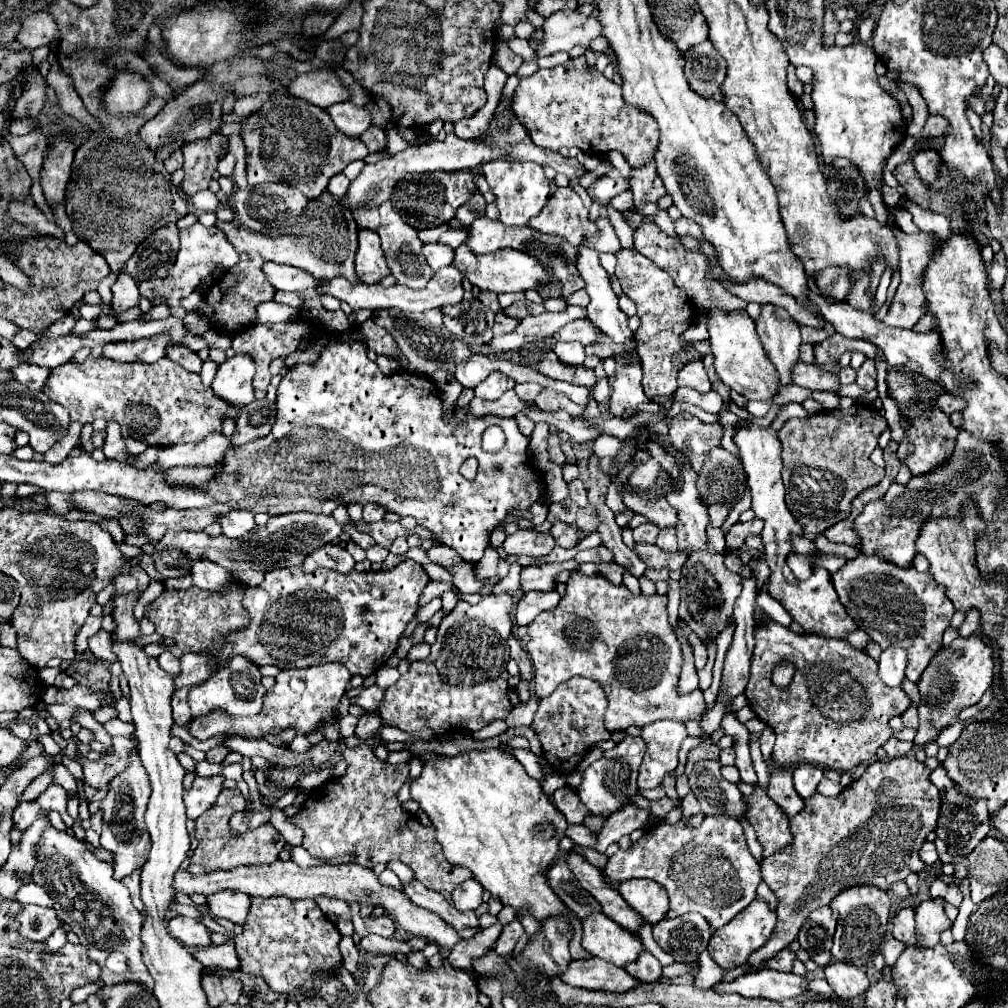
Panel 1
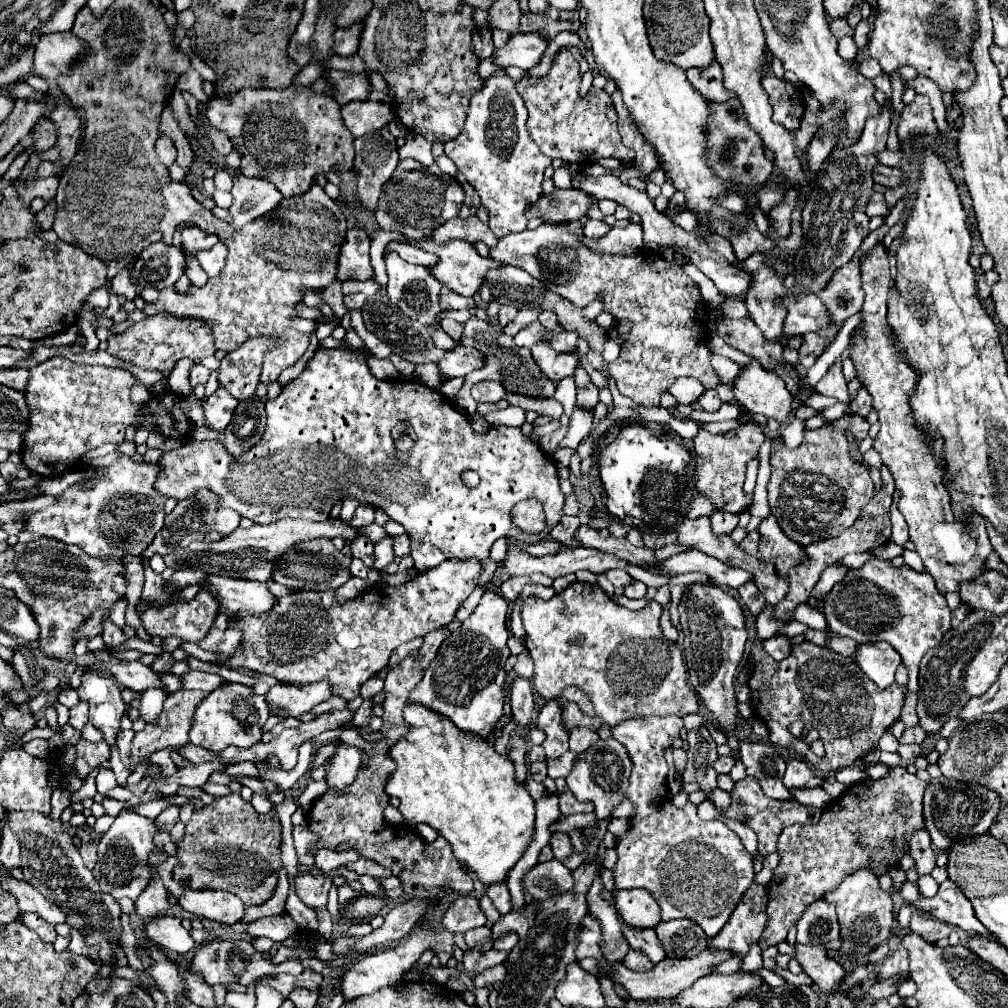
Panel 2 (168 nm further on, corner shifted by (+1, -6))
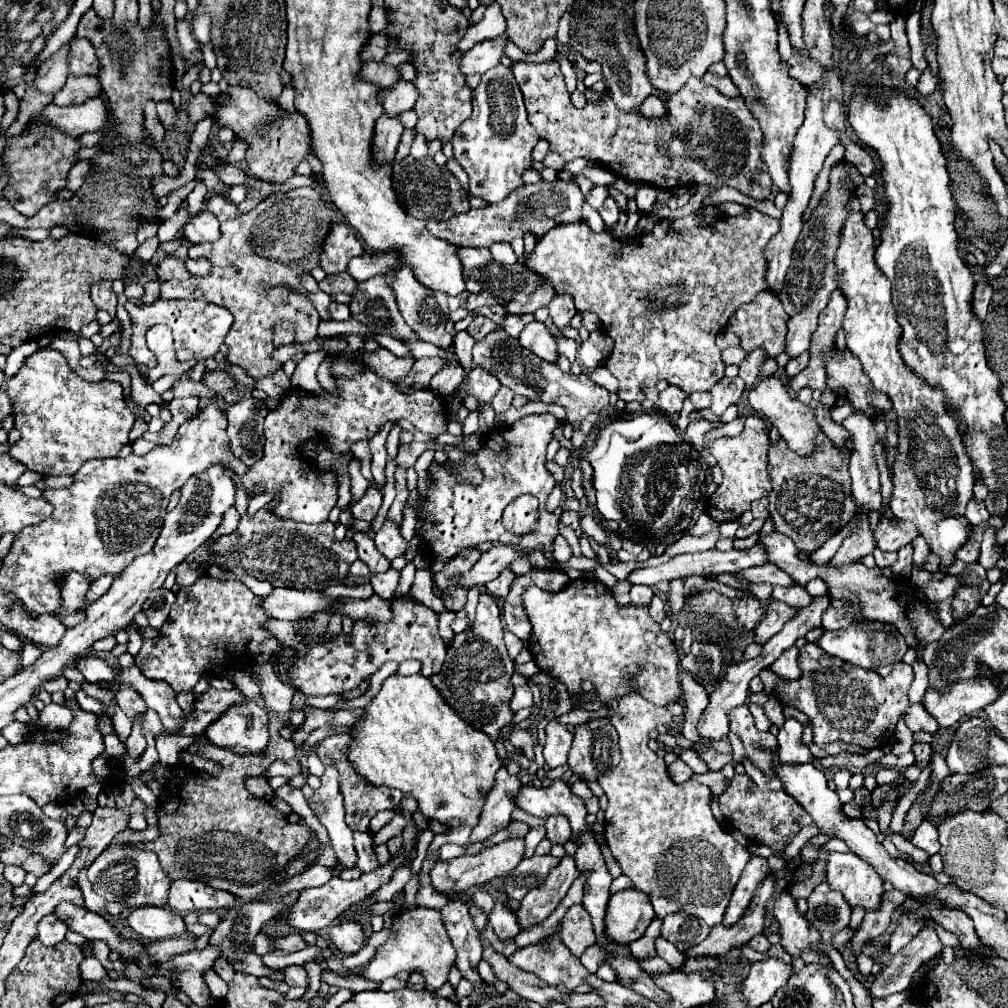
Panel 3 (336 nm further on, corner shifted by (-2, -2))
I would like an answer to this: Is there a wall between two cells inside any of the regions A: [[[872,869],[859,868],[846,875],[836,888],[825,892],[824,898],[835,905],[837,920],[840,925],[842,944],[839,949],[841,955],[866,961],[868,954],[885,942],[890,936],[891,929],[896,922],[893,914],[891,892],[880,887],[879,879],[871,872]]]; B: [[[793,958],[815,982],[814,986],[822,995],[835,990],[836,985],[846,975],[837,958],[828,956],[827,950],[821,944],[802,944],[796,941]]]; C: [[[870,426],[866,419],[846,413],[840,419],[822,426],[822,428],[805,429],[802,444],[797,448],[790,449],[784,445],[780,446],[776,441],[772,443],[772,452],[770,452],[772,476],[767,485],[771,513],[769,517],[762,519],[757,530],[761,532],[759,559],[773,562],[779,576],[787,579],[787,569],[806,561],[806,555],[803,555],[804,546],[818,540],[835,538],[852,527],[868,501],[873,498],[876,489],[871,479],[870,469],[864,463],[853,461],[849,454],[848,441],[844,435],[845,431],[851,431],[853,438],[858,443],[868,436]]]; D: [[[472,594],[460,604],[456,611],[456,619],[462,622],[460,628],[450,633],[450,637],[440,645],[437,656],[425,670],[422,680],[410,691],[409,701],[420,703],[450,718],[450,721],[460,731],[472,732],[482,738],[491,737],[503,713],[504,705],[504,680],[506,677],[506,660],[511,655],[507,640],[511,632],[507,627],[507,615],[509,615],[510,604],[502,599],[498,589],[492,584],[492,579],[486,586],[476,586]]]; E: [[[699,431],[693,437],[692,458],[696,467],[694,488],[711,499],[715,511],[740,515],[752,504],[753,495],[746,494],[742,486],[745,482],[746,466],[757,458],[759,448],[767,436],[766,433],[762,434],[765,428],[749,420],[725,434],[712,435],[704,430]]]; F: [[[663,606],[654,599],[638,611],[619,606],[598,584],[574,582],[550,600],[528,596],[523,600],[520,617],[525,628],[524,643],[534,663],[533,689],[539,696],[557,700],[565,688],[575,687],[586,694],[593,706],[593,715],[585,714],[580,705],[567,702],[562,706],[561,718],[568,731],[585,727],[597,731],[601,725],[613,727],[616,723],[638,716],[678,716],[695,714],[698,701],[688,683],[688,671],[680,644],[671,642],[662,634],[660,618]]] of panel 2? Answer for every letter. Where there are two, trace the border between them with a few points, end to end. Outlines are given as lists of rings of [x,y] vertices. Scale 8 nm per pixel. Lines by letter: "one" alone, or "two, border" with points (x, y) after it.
A: one
B: one
C: two, border (772, 512), (781, 530), (802, 547)
D: two, border (495, 589), (487, 590), (479, 598), (475, 609), (462, 622)
E: one
F: one

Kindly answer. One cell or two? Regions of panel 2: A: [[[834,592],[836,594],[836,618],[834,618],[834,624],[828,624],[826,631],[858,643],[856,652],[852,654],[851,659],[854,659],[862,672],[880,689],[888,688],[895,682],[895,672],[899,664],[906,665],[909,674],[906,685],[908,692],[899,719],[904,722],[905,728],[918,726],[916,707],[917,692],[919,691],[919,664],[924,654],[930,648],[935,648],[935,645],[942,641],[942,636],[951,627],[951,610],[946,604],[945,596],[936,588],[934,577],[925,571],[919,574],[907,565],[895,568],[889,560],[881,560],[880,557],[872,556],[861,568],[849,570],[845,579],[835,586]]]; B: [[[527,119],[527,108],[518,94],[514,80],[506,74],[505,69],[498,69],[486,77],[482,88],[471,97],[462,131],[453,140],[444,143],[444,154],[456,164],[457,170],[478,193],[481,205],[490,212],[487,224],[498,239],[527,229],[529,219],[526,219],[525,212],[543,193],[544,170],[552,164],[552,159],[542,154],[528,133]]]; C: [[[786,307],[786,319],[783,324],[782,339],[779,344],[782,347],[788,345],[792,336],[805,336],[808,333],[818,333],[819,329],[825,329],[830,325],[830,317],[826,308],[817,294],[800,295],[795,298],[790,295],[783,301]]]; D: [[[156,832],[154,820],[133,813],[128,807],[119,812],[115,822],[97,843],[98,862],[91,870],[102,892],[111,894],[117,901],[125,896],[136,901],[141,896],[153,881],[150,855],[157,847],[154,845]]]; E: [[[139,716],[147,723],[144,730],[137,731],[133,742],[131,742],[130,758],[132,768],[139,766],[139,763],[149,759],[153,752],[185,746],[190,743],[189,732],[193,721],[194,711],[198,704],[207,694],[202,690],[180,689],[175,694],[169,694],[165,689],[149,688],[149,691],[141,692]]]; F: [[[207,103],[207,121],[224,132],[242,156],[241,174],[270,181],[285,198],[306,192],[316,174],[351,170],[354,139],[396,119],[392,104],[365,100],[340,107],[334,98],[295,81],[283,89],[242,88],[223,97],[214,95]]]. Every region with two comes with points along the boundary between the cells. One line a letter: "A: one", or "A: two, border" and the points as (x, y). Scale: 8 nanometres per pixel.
A: two, border (858, 643), (876, 642), (878, 640), (886, 641), (903, 662)
B: one
C: one
D: one
E: two, border (169, 695), (165, 698), (162, 709), (155, 720), (147, 723)
F: two, border (341, 107), (342, 122), (349, 133), (355, 138)

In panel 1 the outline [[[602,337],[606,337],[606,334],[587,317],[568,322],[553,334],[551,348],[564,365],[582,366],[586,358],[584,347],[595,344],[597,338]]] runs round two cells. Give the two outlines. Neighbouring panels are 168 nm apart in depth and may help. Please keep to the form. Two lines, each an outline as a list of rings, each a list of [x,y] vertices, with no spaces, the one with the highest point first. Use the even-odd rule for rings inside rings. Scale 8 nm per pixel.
[[[589,318],[578,319],[568,322],[556,334],[553,334],[551,340],[553,342],[578,342],[578,344],[591,346],[597,342],[597,338],[606,337],[603,330],[596,326],[594,322],[590,322]]]
[[[553,342],[551,348],[555,352],[556,357],[559,357],[560,362],[566,366],[582,366],[585,362],[586,353],[584,346],[578,342]]]

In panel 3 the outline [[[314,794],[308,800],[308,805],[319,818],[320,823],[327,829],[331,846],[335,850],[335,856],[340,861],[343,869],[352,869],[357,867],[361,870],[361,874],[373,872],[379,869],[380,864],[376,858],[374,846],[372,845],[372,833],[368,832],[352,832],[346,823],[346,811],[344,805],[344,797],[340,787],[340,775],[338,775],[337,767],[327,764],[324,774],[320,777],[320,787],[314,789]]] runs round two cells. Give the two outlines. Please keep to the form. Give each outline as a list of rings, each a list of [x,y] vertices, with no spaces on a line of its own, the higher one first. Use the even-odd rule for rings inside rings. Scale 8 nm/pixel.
[[[327,764],[320,777],[320,787],[314,790],[308,805],[327,829],[330,844],[343,869],[352,869],[357,860],[354,832],[346,823],[344,797],[337,767]]]
[[[369,831],[354,832],[354,848],[357,853],[356,867],[361,870],[361,874],[373,872],[374,869],[380,867],[372,845],[372,835]]]

